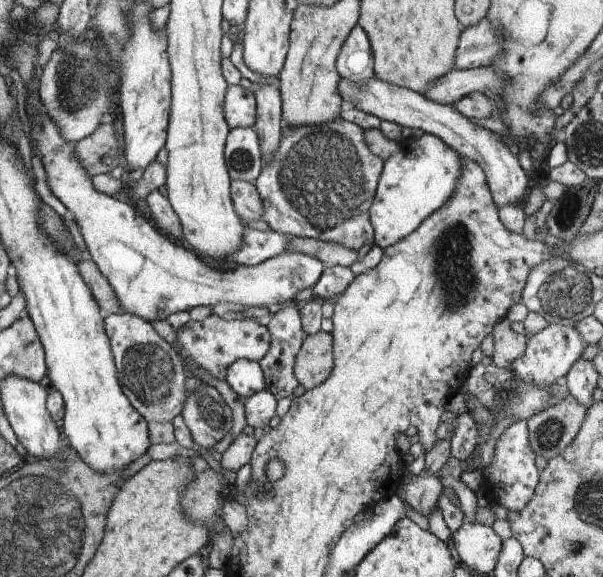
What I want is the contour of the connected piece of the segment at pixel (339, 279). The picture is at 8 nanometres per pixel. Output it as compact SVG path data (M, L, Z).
M330 266L322 272L321 278L312 287L313 297L324 300L335 300L354 282L355 274L350 267Z

